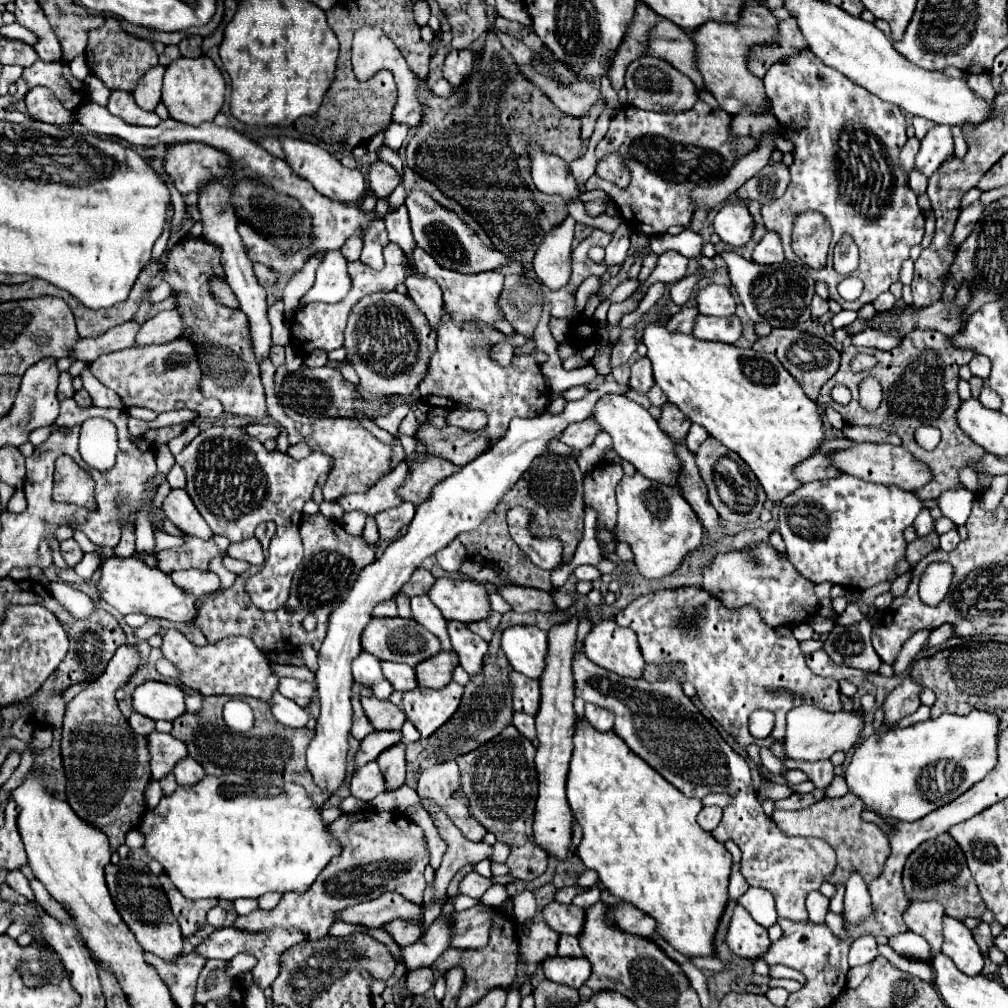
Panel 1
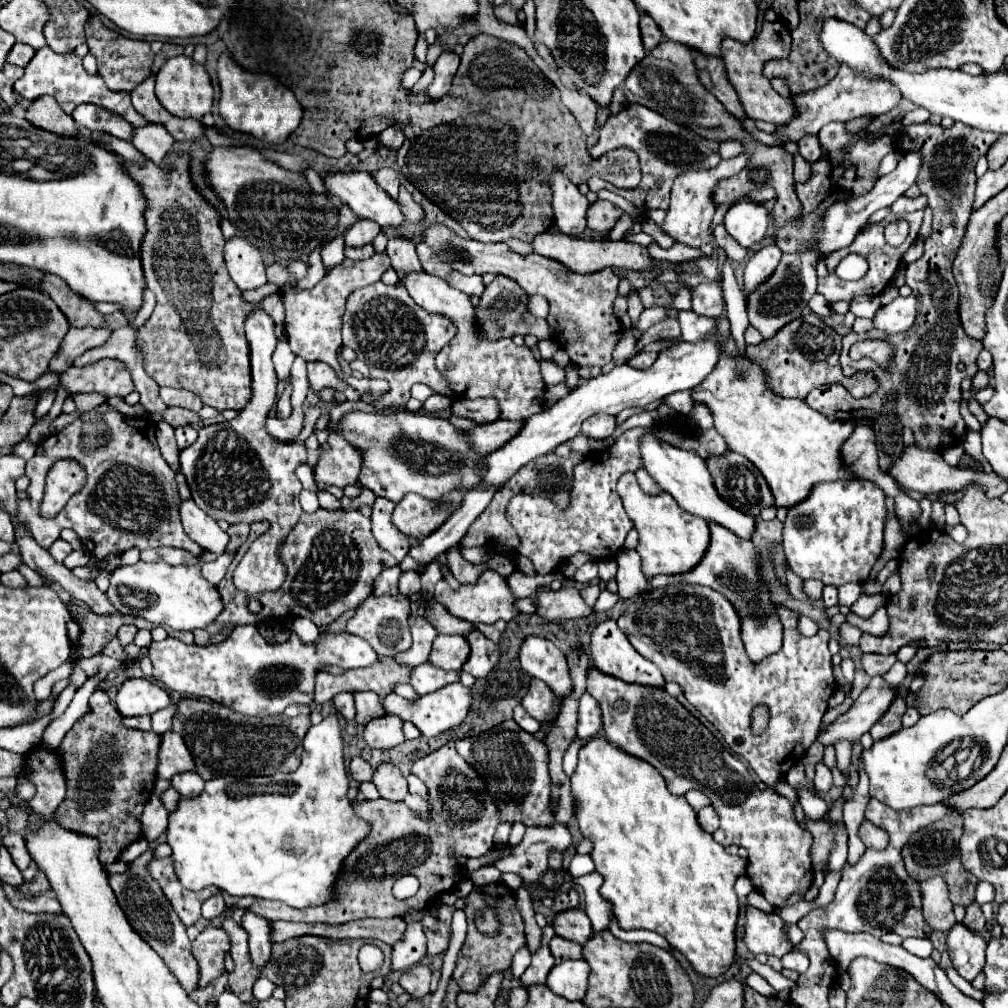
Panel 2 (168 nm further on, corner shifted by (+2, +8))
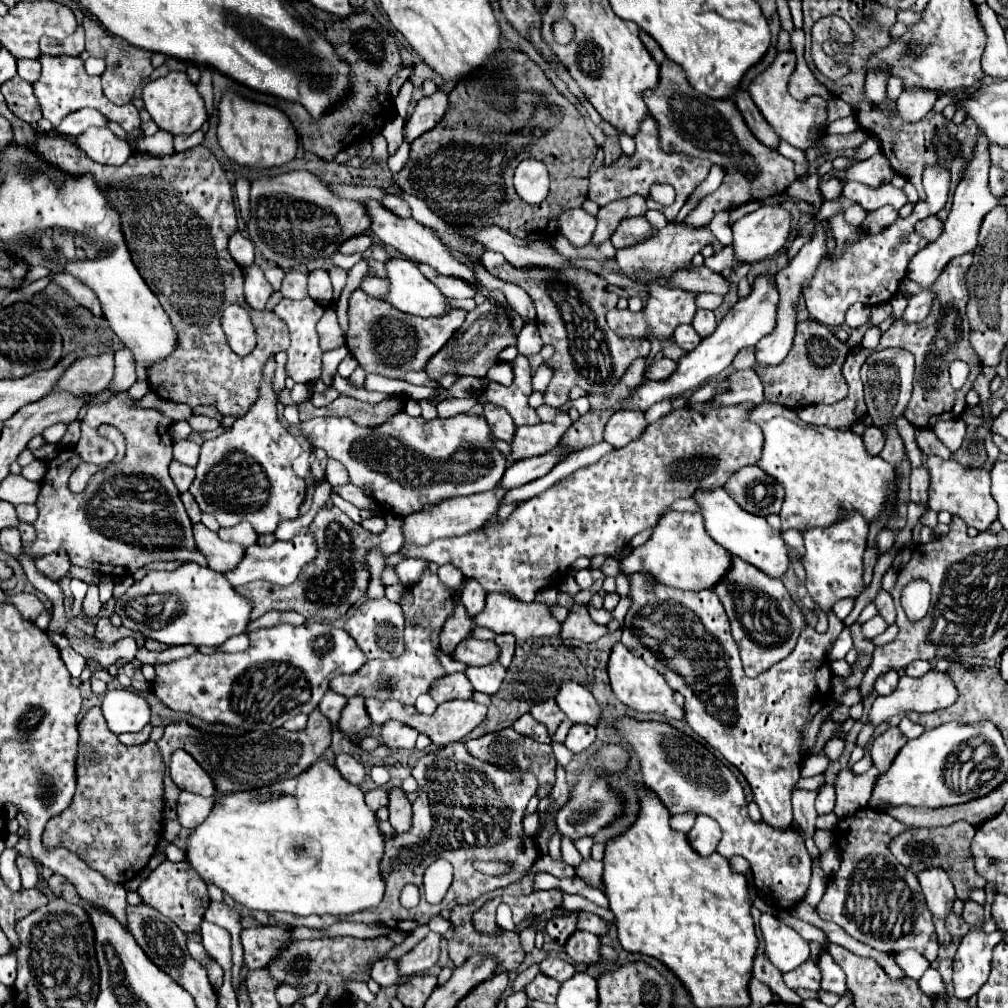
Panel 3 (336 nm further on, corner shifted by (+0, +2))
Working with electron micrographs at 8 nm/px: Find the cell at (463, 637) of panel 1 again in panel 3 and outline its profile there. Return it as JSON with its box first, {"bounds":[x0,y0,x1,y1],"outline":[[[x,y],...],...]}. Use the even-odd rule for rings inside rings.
{"bounds":[466,662,506,694],"outline":[[[490,662],[486,666],[472,666],[466,670],[468,680],[472,682],[474,690],[484,692],[484,694],[496,694],[504,680],[506,668],[500,662]]]}

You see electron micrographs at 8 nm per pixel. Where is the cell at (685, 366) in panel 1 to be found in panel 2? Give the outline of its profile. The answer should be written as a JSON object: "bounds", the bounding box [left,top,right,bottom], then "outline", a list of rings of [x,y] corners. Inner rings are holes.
{"bounds":[694,354,856,508],"outline":[[[722,354],[718,360],[718,366],[698,388],[694,388],[694,400],[706,404],[714,414],[714,428],[726,438],[728,446],[746,456],[766,478],[766,482],[772,488],[772,494],[776,498],[778,508],[792,508],[794,504],[800,504],[810,494],[810,488],[818,482],[828,480],[854,480],[854,472],[850,472],[840,456],[840,446],[848,436],[854,432],[856,422],[840,422],[840,420],[828,420],[820,412],[812,410],[804,400],[798,398],[778,398],[766,388],[766,376],[762,368],[746,358],[734,358]]]}

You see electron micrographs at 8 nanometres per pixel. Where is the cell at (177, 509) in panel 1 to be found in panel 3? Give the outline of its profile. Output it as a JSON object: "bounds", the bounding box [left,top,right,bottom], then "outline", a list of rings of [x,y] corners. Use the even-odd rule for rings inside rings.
{"bounds":[194,522,244,572],"outline":[[[202,522],[194,524],[194,540],[198,550],[206,556],[208,566],[216,572],[236,568],[236,562],[244,556],[244,548],[234,542],[224,542],[216,532],[208,530]]]}

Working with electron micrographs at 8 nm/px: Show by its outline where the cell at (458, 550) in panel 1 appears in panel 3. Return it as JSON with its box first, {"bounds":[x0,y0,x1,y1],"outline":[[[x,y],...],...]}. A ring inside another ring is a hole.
{"bounds":[462,578,486,616],"outline":[[[466,578],[464,584],[462,584],[462,604],[468,612],[468,616],[476,616],[482,608],[484,608],[484,598],[486,598],[486,592],[482,590],[480,582],[474,580],[474,578]]]}

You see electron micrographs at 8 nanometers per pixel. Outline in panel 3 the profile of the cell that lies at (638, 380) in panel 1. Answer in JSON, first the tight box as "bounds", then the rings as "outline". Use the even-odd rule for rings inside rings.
{"bounds":[644,358,676,380],"outline":[[[658,358],[658,360],[654,360],[648,366],[648,370],[644,372],[644,376],[650,378],[650,380],[664,380],[664,378],[668,378],[668,374],[672,374],[674,368],[676,368],[674,360],[670,360],[670,358]]]}

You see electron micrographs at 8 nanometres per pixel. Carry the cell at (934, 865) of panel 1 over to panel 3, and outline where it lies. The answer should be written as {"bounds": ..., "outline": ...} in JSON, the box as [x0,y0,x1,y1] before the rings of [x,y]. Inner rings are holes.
{"bounds":[890,822,986,902],"outline":[[[966,822],[964,826],[946,826],[946,828],[912,828],[906,830],[904,834],[896,836],[890,842],[890,850],[896,856],[896,860],[900,864],[904,864],[908,870],[912,870],[914,874],[920,874],[928,868],[942,868],[948,872],[954,888],[956,888],[956,898],[960,898],[962,902],[970,900],[970,892],[974,888],[984,888],[986,882],[984,878],[980,878],[972,866],[970,860],[970,842],[974,836],[974,826]]]}

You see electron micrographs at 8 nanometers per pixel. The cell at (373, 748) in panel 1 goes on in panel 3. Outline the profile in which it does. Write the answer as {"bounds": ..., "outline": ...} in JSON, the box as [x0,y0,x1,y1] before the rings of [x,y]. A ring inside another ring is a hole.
{"bounds":[380,722,418,748],"outline":[[[386,722],[380,728],[380,738],[386,748],[414,748],[418,732],[402,722]]]}

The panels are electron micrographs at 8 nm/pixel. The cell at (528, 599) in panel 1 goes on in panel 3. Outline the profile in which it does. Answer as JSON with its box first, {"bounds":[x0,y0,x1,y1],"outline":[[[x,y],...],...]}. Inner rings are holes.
{"bounds":[560,604,608,642],"outline":[[[574,604],[566,616],[566,620],[562,622],[562,630],[560,630],[560,638],[578,638],[584,642],[594,642],[600,636],[604,636],[608,630],[606,626],[596,624],[590,614],[588,608],[584,604]]]}

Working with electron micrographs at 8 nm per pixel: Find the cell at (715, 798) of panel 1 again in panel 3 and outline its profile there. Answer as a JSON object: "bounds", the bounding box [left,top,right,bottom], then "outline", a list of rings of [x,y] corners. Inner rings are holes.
{"bounds":[672,812,696,832],"outline":[[[682,812],[682,814],[674,814],[672,816],[672,828],[680,830],[680,832],[688,832],[694,826],[696,820],[696,812]]]}

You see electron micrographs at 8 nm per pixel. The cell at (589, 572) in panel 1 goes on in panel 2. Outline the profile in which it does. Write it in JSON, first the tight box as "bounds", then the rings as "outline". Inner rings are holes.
{"bounds":[574,562,598,584],"outline":[[[586,562],[584,566],[580,566],[574,574],[574,580],[580,582],[580,584],[588,584],[592,580],[598,578],[598,566],[594,562]]]}

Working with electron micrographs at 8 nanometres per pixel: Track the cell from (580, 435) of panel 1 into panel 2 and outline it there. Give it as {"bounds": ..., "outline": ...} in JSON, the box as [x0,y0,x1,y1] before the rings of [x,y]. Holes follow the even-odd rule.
{"bounds":[582,414,616,440],"outline":[[[596,414],[582,424],[582,432],[588,438],[596,438],[596,440],[608,438],[614,432],[614,428],[616,428],[616,416],[610,414]]]}

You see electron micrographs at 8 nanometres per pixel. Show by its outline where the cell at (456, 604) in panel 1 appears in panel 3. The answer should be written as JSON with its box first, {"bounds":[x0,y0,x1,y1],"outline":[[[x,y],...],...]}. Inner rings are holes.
{"bounds":[474,592,560,640],"outline":[[[490,592],[486,596],[486,606],[480,614],[476,614],[474,618],[476,626],[488,628],[496,634],[504,634],[510,632],[514,634],[518,640],[528,640],[528,638],[540,638],[540,636],[560,636],[560,622],[554,620],[548,612],[546,604],[538,604],[538,602],[520,602],[518,598],[510,596],[510,594],[502,594],[502,592]]]}

